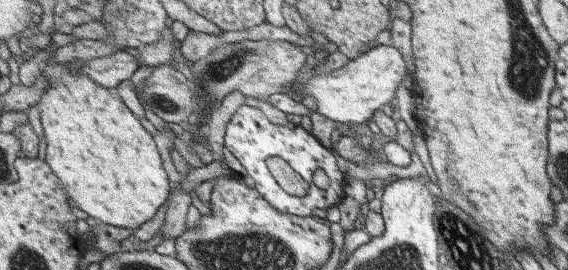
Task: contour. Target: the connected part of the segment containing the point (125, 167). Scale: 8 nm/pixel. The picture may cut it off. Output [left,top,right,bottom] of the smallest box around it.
[36,64,172,229]

